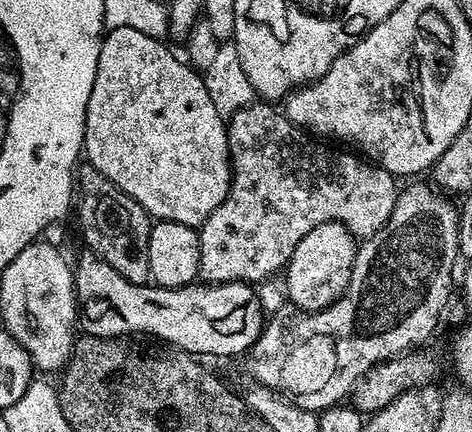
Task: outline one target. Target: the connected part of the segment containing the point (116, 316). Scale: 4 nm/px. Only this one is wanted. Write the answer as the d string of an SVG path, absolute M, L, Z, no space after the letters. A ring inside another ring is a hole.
M92 252L86 255L85 266L93 270L93 286L76 287L79 326L84 333L120 339L129 336L125 334L154 334L187 354L214 354L217 358L244 355L253 349L261 334L261 302L248 282L190 284L176 286L174 290L156 284L136 286L131 280L123 280L107 260Z

